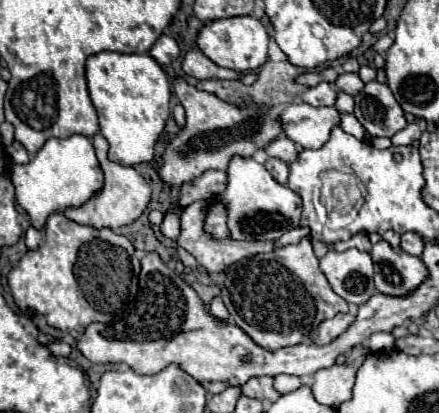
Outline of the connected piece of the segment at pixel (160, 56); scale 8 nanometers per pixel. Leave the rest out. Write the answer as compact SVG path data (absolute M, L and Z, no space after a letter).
M160 35L156 41L154 41L154 45L152 45L152 49L148 51L160 65L168 65L168 63L172 63L178 55L180 55L180 49L178 49L178 43L172 39L172 37L168 37L168 35Z

